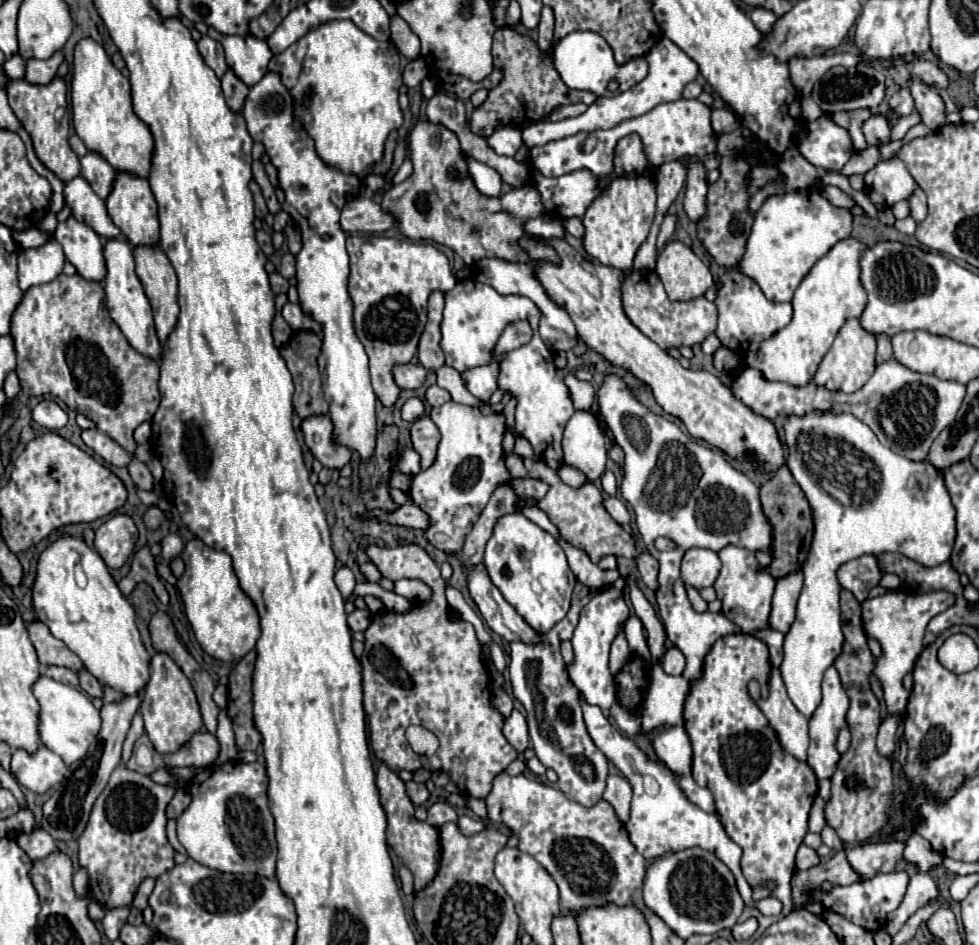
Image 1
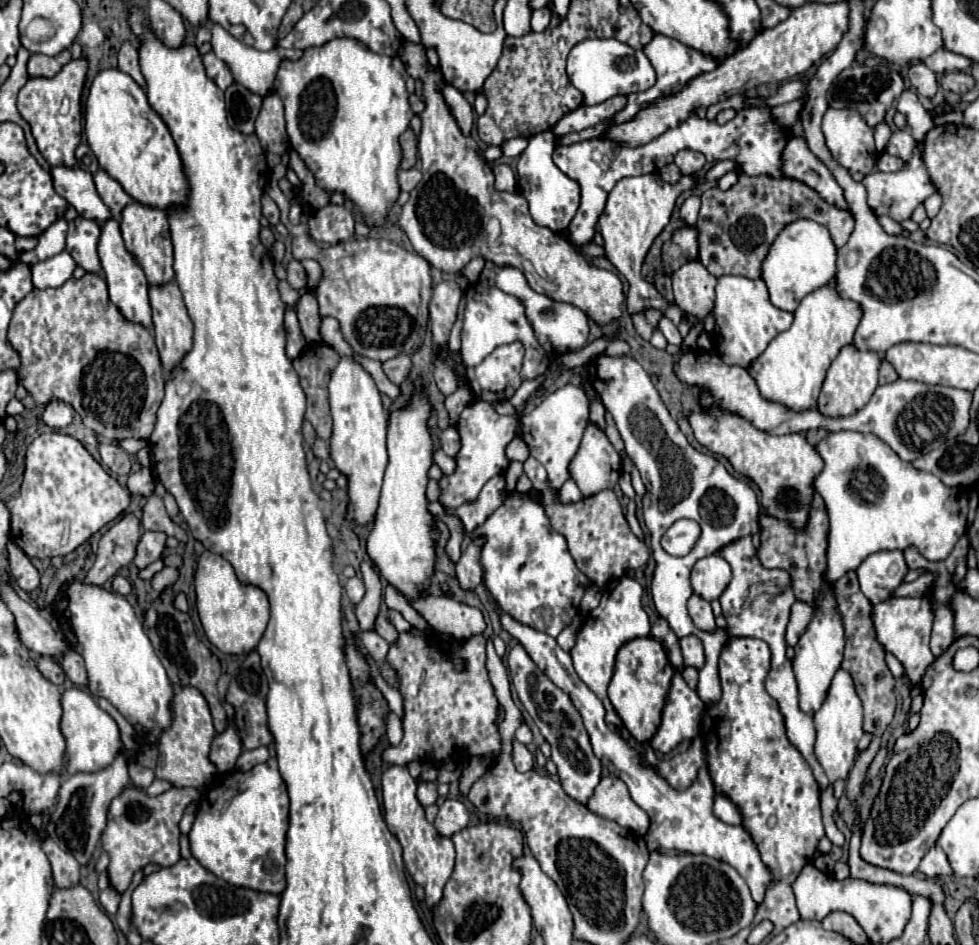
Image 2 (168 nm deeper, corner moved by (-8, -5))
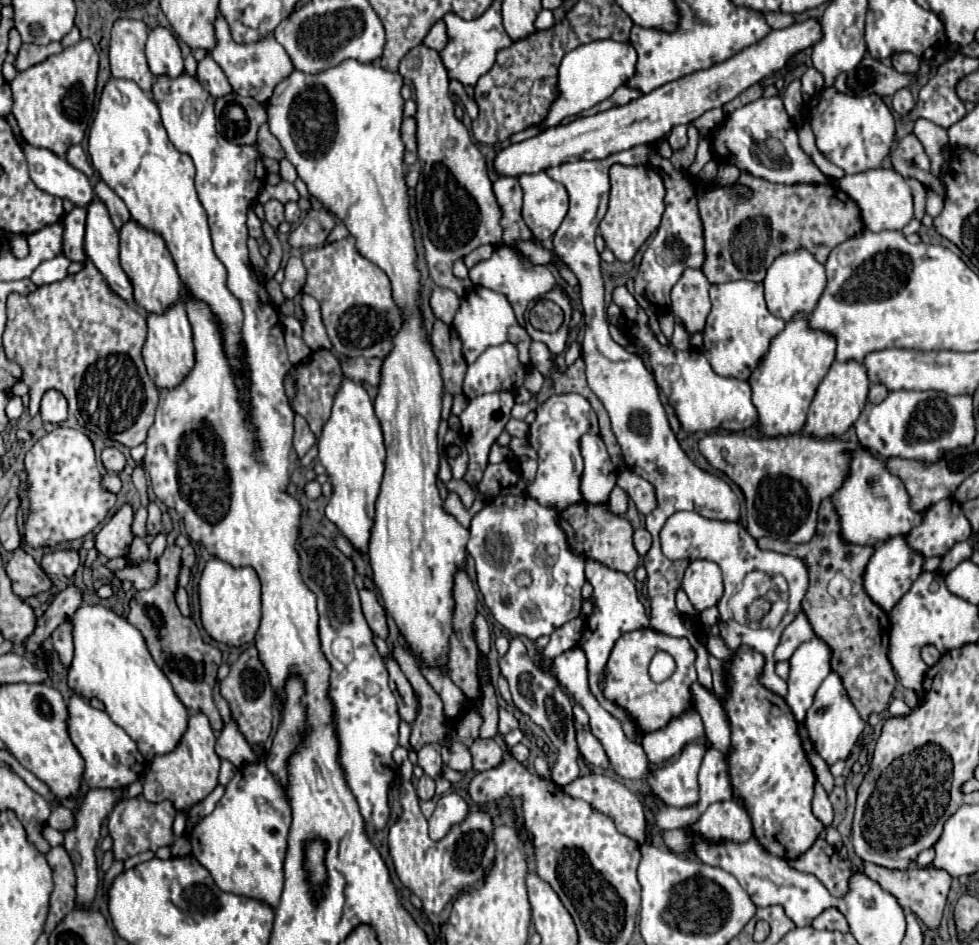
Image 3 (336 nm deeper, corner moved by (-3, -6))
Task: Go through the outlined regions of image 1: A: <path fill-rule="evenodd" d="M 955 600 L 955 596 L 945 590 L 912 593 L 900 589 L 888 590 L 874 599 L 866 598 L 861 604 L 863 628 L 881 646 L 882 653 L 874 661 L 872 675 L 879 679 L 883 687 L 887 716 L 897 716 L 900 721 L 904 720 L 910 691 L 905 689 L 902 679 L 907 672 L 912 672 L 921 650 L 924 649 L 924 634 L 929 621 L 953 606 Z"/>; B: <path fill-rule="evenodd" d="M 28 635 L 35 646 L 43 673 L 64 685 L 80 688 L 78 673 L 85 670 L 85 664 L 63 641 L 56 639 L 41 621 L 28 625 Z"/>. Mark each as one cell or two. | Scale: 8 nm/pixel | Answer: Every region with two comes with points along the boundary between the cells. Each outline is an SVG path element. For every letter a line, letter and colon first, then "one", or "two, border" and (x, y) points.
A: one
B: two, border (44, 667), (48, 665), (65, 666), (77, 673)

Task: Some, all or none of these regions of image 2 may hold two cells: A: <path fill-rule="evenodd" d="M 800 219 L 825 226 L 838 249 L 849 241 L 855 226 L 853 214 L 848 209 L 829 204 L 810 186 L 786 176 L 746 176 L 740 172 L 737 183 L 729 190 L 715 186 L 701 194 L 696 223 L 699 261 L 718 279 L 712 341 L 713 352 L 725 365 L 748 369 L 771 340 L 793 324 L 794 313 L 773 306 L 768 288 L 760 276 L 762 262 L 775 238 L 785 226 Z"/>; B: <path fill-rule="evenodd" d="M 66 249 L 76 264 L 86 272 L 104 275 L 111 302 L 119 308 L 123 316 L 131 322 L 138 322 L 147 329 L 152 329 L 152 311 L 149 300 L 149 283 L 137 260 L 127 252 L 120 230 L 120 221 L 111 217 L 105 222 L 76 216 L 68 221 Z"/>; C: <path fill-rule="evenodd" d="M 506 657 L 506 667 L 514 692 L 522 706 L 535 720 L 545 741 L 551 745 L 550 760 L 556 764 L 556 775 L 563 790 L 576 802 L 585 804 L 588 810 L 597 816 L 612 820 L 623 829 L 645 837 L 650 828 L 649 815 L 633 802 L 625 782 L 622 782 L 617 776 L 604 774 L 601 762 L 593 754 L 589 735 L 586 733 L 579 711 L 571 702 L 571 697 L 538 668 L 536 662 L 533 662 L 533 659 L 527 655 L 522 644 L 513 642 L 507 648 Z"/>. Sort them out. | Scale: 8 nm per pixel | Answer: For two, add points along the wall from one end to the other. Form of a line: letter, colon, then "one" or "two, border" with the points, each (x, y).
A: two, border (759, 277), (750, 278), (743, 275), (726, 274), (718, 279)
B: two, border (100, 223), (96, 252), (102, 272)
C: two, border (603, 773), (588, 798), (586, 805)

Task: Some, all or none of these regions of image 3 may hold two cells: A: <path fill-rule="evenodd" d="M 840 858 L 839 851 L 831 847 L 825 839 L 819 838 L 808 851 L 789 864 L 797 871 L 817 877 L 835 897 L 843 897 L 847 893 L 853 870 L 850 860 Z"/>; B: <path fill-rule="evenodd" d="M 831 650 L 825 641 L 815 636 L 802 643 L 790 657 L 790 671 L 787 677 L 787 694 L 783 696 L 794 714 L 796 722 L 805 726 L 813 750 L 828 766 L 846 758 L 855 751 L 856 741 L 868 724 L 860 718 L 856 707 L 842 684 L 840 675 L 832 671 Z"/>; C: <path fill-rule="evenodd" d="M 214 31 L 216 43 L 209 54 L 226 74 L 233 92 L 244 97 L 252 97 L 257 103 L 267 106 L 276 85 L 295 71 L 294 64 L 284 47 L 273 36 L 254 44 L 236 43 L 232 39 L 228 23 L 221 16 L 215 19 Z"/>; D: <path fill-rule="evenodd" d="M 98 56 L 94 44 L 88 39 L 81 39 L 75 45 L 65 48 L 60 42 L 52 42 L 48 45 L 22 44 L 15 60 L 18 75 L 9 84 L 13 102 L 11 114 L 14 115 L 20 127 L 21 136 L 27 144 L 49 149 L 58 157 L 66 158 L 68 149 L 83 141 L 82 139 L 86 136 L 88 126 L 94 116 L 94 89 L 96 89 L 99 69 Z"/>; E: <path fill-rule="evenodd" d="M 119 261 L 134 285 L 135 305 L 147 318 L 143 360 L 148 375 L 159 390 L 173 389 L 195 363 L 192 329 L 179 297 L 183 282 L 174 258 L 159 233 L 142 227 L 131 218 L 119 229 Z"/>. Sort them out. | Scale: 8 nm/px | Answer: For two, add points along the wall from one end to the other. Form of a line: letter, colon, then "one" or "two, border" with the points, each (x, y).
A: one
B: two, border (832, 671), (819, 684), (802, 724)
C: one
D: two, border (64, 48), (41, 61), (18, 72)
E: two, border (180, 302), (172, 303), (159, 313), (144, 313)

